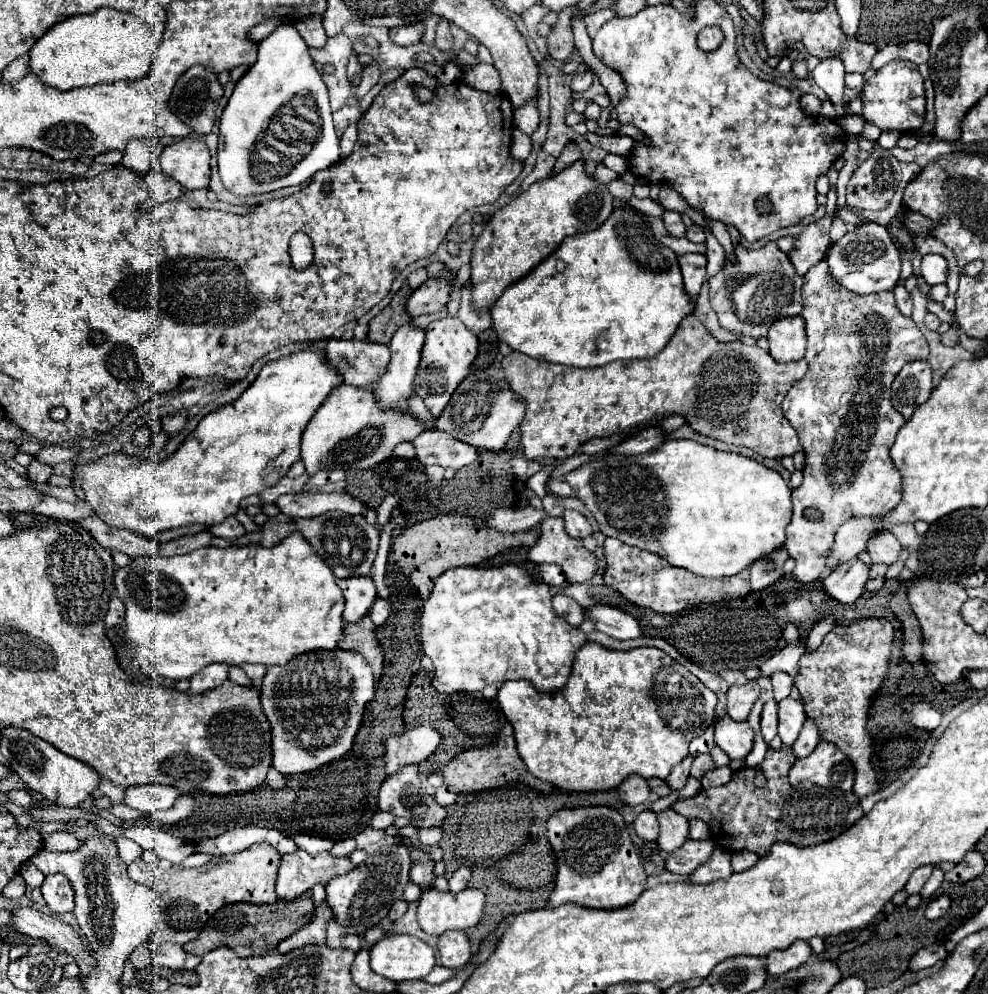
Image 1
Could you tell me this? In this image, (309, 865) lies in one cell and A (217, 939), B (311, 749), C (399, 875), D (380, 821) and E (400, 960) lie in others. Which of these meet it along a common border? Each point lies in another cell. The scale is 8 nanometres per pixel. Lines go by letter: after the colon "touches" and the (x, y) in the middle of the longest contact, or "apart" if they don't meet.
A: touches (294, 898)
B: apart
C: touches (340, 874)
D: apart
E: apart

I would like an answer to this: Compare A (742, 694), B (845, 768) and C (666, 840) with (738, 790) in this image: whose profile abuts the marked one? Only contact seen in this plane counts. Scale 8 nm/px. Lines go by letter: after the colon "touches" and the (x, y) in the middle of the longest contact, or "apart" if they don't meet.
A: apart
B: touches (812, 783)
C: touches (679, 813)

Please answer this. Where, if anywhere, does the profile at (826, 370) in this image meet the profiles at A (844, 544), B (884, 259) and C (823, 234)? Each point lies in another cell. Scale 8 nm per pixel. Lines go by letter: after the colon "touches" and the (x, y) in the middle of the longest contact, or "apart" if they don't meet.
A: touches (840, 527)
B: touches (847, 288)
C: touches (815, 264)

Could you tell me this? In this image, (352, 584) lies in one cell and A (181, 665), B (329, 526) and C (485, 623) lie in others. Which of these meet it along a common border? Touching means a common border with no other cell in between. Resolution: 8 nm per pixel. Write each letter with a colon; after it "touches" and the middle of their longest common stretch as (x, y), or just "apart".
A: touches (343, 598)
B: touches (353, 576)
C: apart

